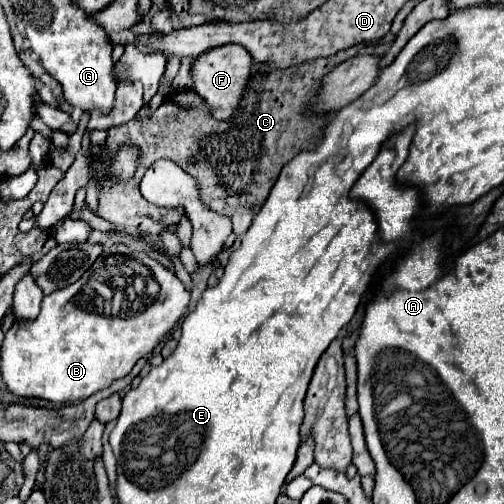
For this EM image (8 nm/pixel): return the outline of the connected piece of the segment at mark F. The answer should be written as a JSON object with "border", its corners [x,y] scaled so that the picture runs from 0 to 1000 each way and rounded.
{"border":[[[476,89],[425,93],[425,97],[409,101],[405,109],[397,109],[389,117],[385,137],[381,137],[389,185],[405,200],[413,200],[413,208],[421,212],[421,228],[429,236],[437,236],[437,240],[460,240],[468,232],[468,224],[476,220],[476,208],[480,208],[496,149],[500,149],[500,113]]]}

